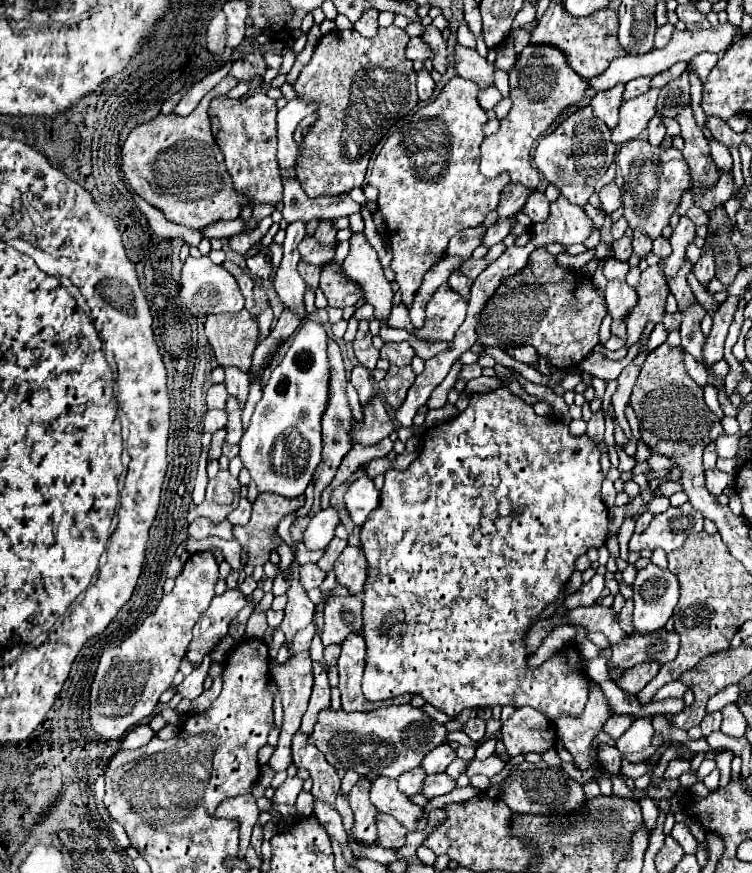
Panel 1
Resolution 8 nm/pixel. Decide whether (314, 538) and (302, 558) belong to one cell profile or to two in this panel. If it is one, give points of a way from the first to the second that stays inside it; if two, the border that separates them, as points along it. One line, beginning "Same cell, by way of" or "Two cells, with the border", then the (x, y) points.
Two cells, with the border (303, 537), (304, 543), (310, 551), (314, 552), (325, 550)

